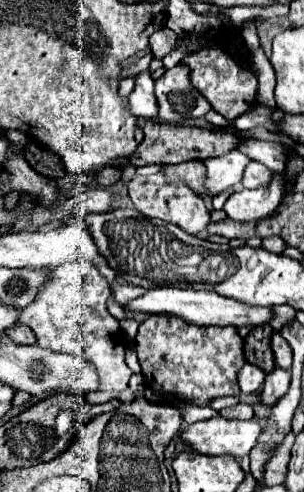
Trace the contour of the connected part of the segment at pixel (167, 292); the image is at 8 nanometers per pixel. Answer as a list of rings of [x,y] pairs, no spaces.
[[[161,287],[161,289],[151,289],[145,295],[129,301],[123,305],[131,313],[143,313],[143,315],[171,315],[179,317],[187,323],[195,323],[201,327],[207,325],[265,325],[271,317],[269,307],[251,307],[251,305],[241,305],[239,301],[233,301],[229,297],[221,297],[217,293],[209,291],[193,291],[193,289],[179,289],[179,287]]]

